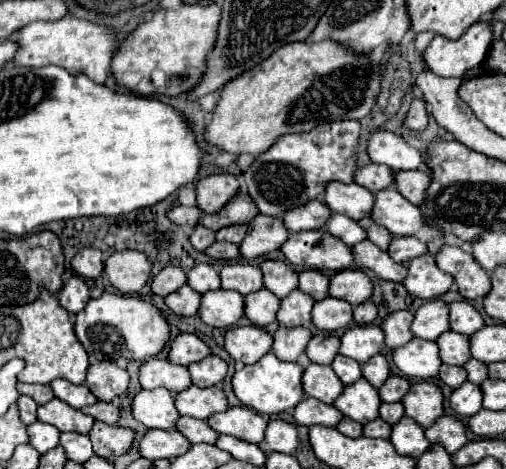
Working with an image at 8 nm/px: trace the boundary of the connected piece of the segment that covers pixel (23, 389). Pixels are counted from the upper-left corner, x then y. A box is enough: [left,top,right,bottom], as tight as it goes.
[17,384,55,404]

